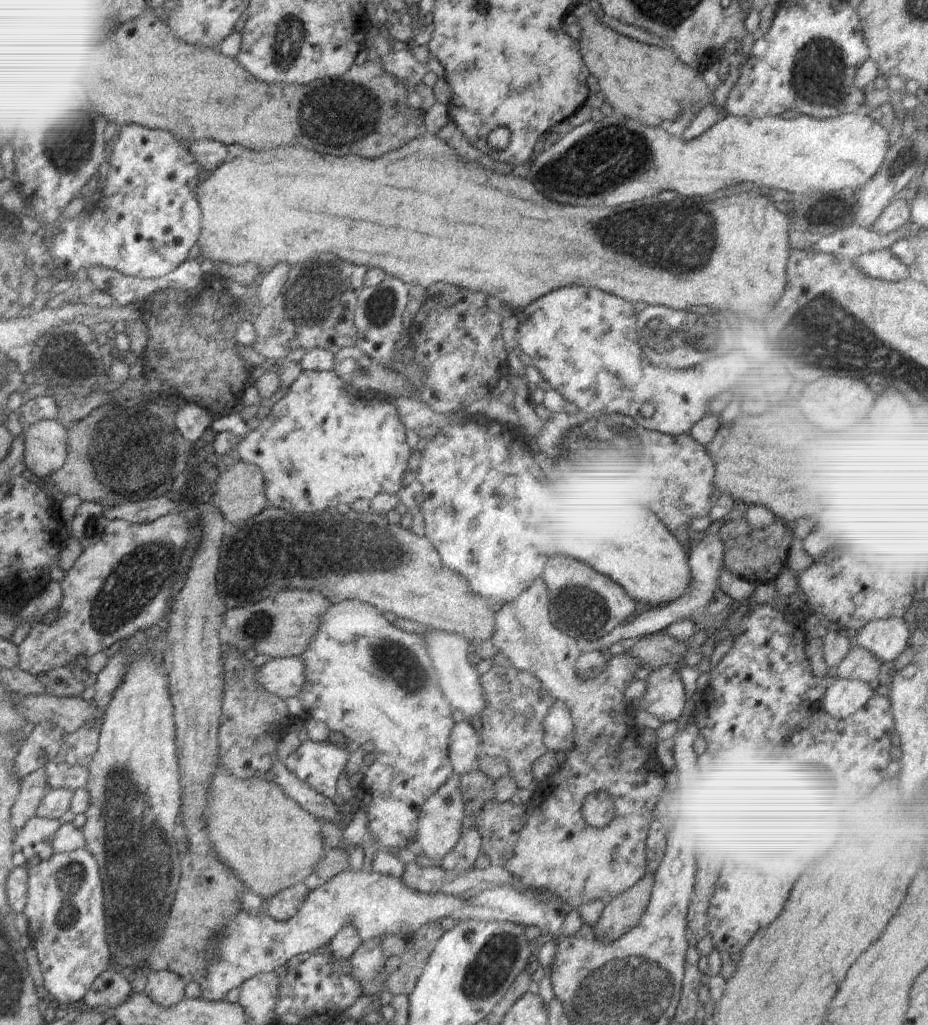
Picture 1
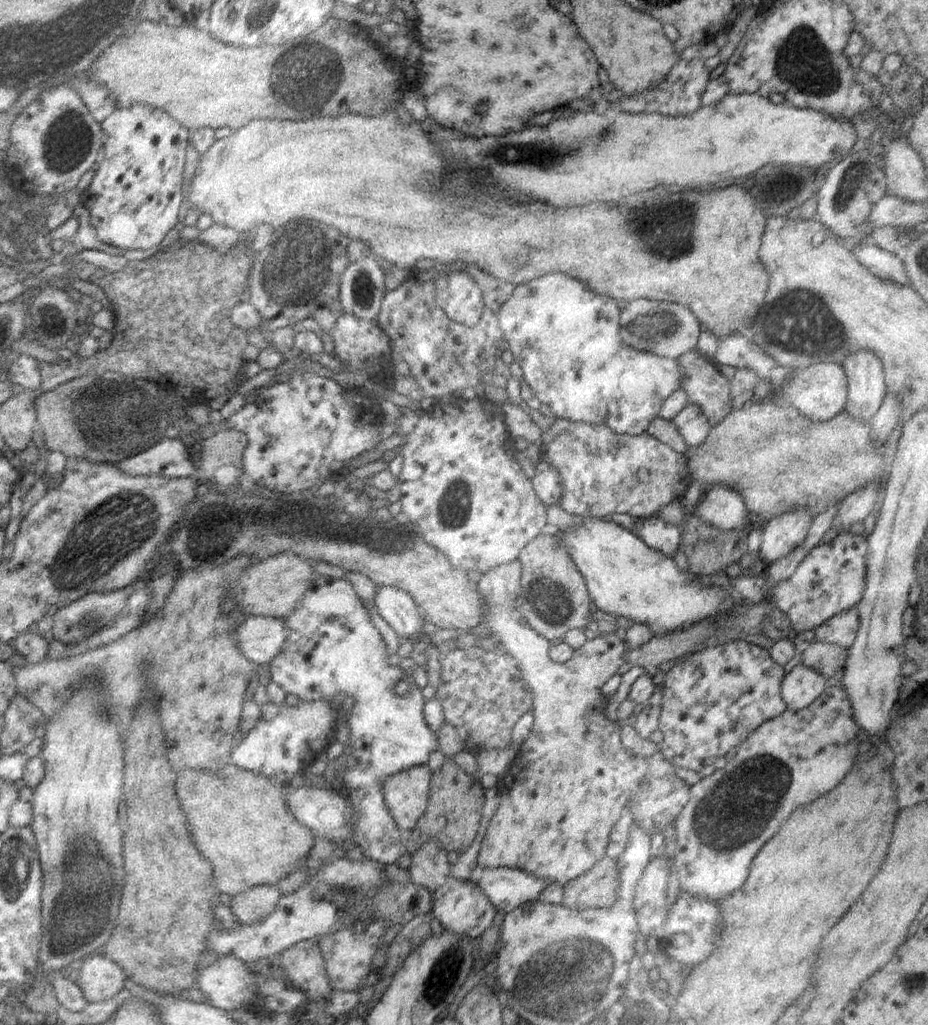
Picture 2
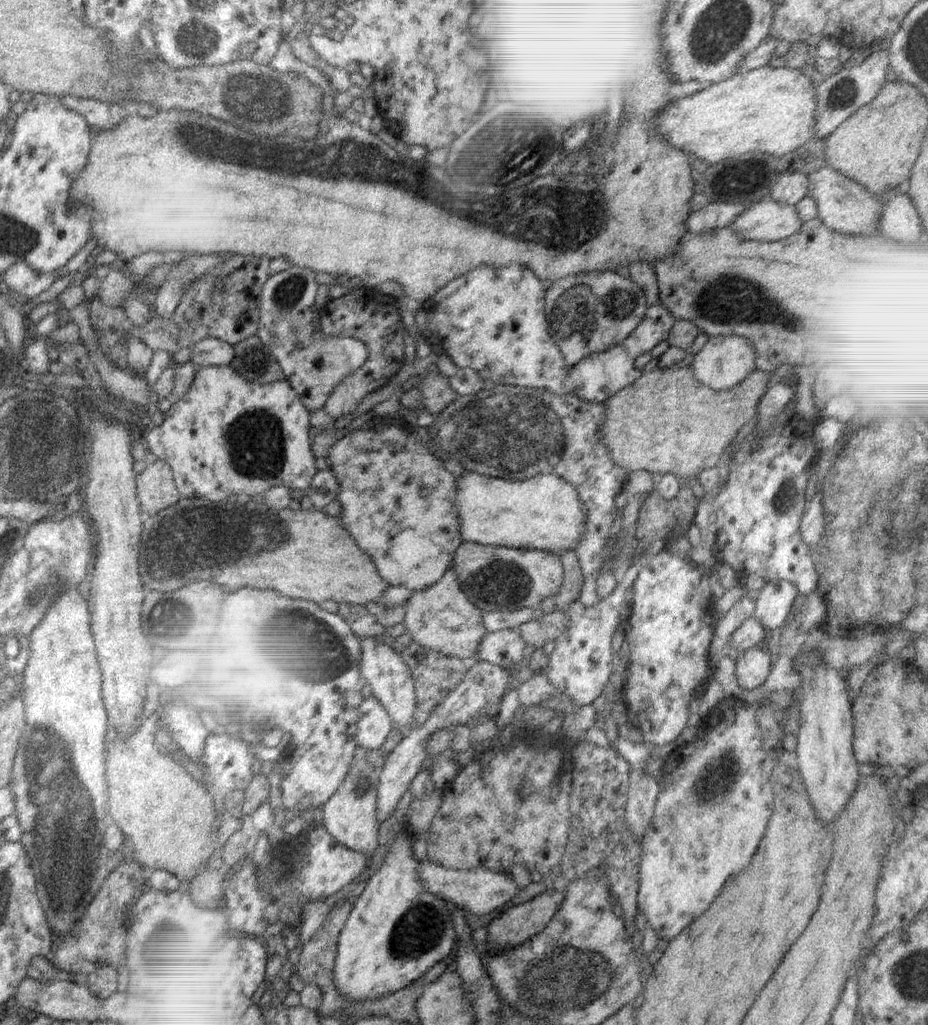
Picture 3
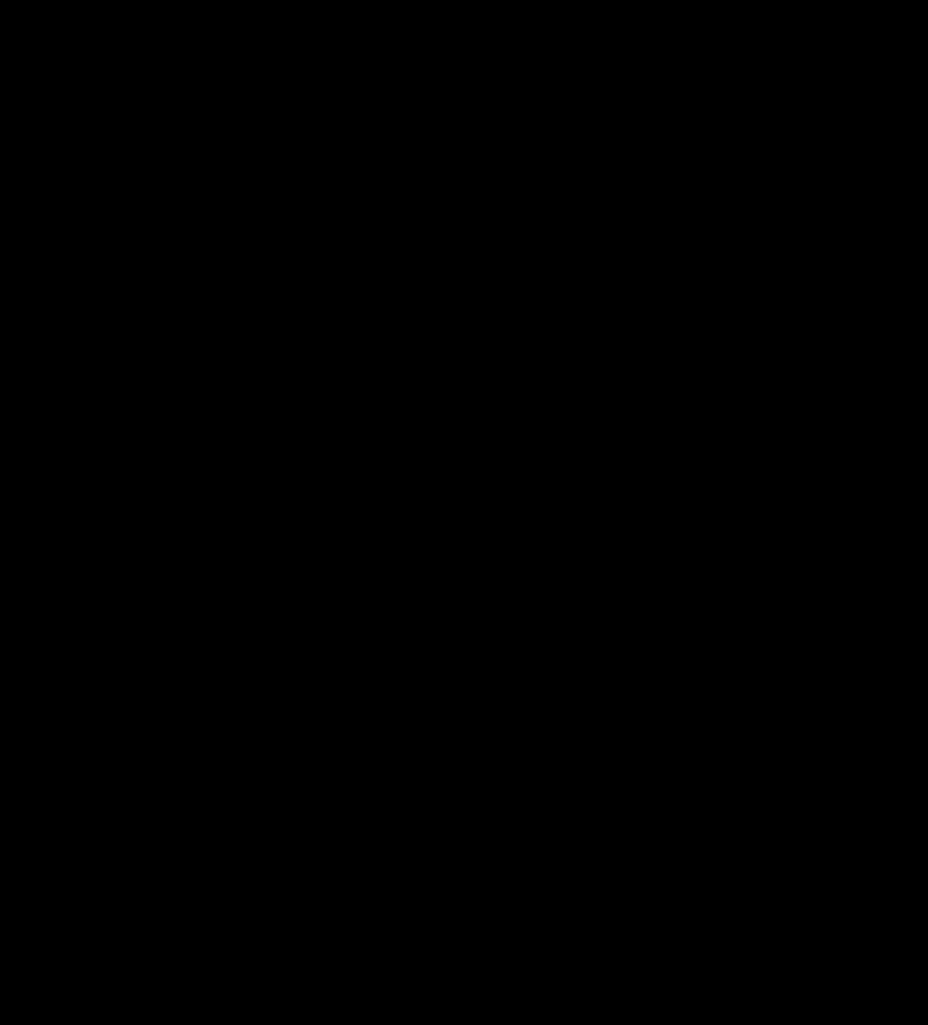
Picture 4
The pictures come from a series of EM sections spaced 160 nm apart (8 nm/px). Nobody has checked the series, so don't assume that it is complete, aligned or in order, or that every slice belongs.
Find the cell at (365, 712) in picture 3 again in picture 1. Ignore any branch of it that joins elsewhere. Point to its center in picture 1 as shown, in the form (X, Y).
(465, 748)

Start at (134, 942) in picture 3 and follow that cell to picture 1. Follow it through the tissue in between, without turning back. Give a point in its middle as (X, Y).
(377, 905)

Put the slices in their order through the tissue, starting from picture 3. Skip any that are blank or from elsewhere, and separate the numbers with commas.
3, 1, 2

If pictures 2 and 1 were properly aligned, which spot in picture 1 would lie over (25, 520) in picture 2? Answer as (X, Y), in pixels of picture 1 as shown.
(65, 564)

